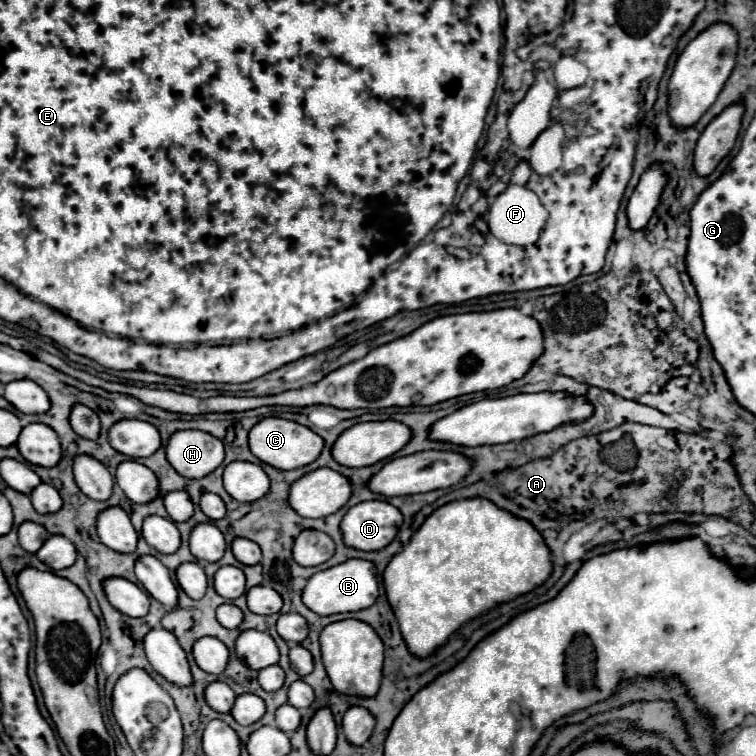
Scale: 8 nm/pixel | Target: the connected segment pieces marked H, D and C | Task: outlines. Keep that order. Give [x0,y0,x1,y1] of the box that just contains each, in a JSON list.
[[167,430,225,478],[341,500,403,550],[249,418,325,470]]

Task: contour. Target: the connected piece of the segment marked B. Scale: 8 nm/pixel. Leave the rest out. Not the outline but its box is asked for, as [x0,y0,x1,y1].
[303,560,379,616]

